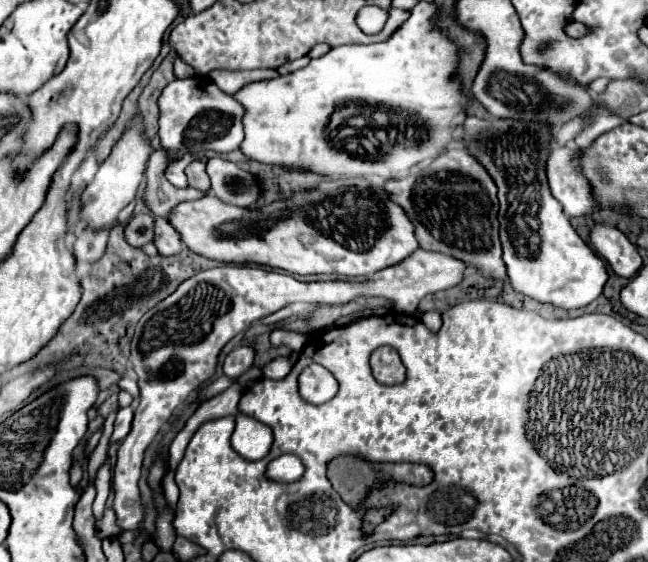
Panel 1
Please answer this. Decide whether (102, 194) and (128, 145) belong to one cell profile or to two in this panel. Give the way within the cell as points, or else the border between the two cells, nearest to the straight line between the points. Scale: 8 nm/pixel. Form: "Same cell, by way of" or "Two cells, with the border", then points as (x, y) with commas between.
Same cell, by way of (126, 171)

